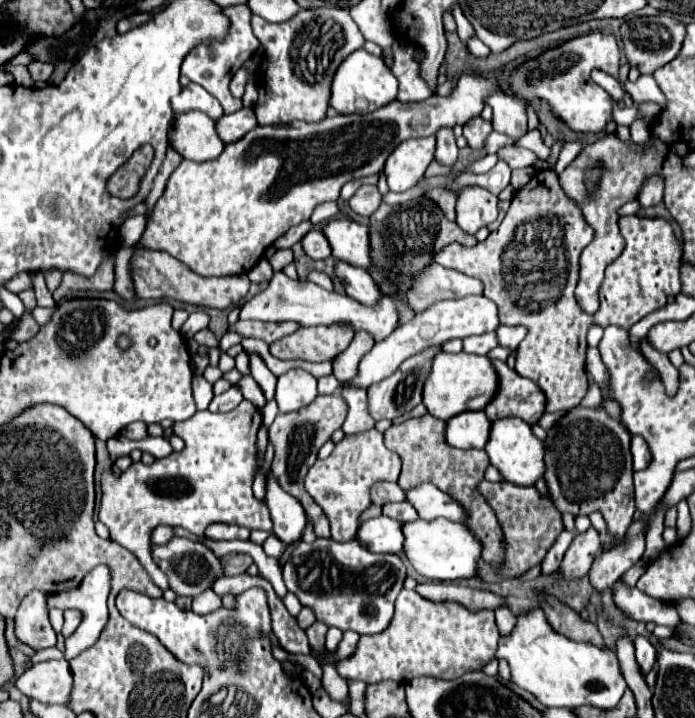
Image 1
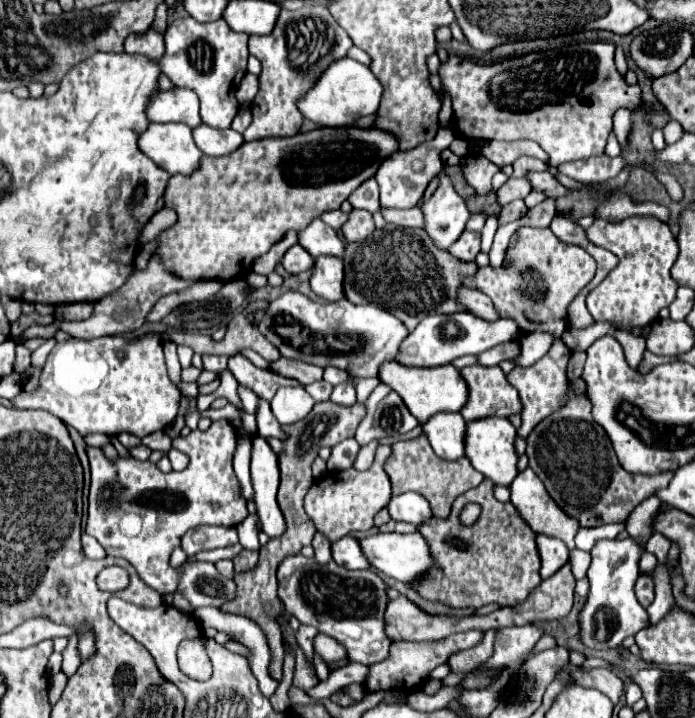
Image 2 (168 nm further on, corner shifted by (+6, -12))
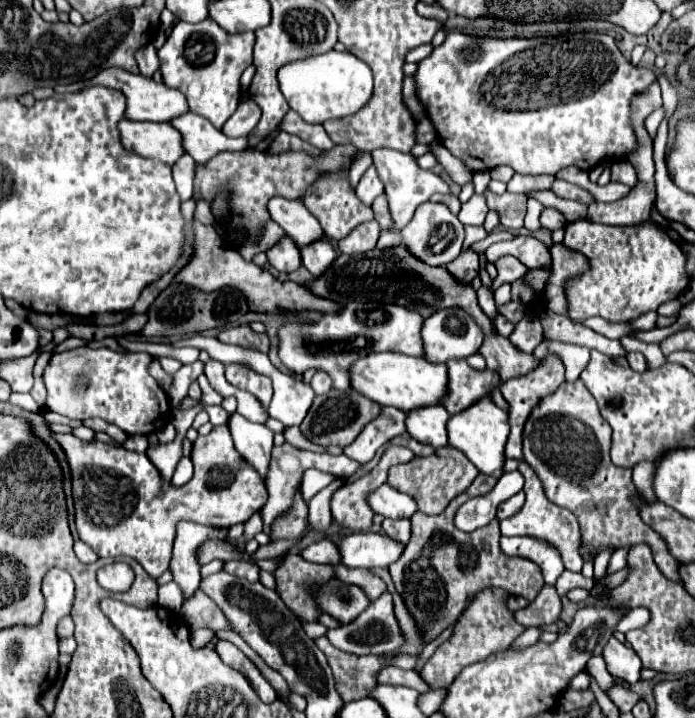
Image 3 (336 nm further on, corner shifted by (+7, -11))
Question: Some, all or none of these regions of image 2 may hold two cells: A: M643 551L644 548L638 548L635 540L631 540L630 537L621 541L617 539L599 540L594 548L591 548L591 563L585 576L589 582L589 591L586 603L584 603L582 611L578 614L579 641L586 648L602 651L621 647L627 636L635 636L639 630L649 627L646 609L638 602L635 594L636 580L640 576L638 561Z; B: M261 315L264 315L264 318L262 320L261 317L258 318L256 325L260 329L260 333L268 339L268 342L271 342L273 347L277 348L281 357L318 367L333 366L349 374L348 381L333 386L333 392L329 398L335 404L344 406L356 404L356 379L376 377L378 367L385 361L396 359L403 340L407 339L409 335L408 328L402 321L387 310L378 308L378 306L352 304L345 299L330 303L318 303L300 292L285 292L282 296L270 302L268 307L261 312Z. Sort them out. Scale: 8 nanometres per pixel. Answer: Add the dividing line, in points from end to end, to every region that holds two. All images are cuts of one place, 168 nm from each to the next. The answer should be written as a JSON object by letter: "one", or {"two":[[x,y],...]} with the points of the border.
{"A":"one","B":"one"}

